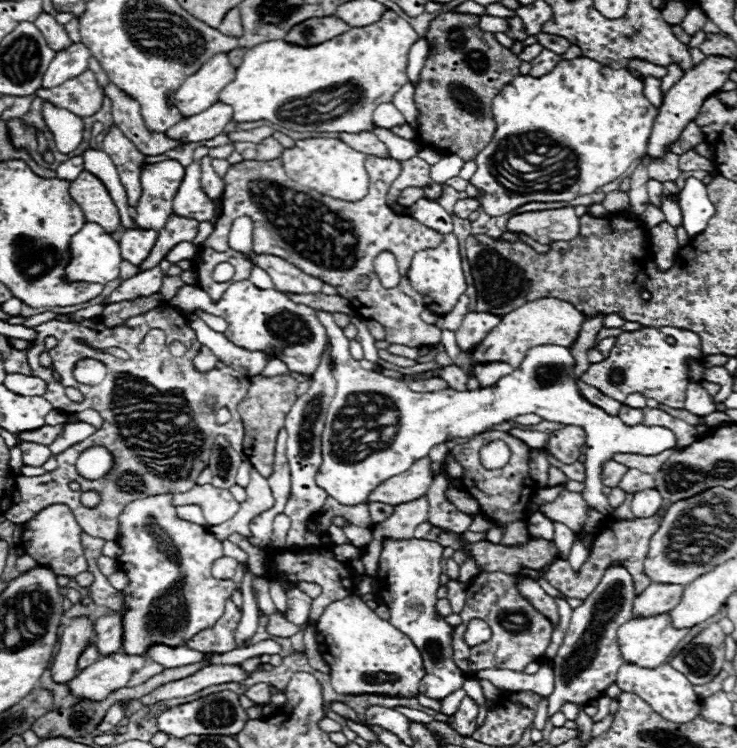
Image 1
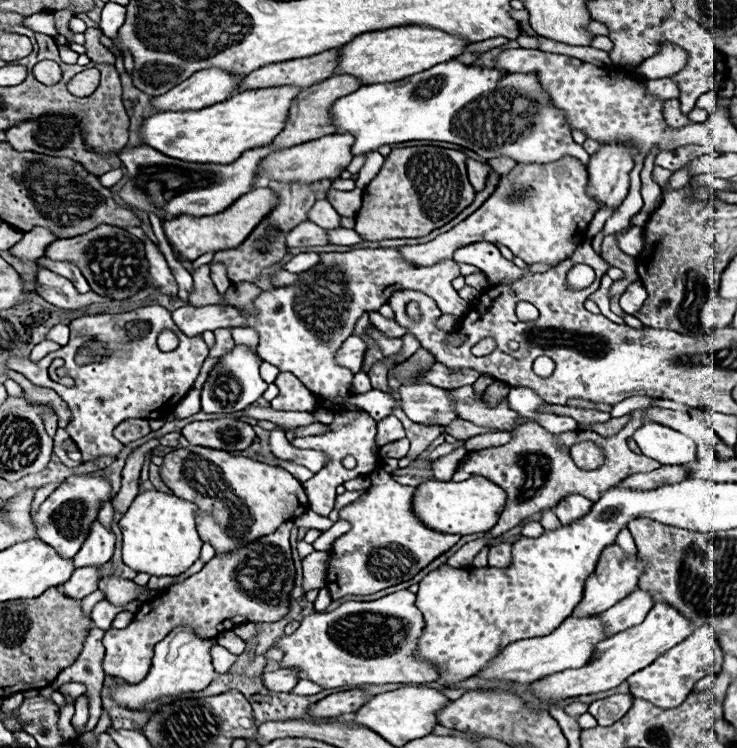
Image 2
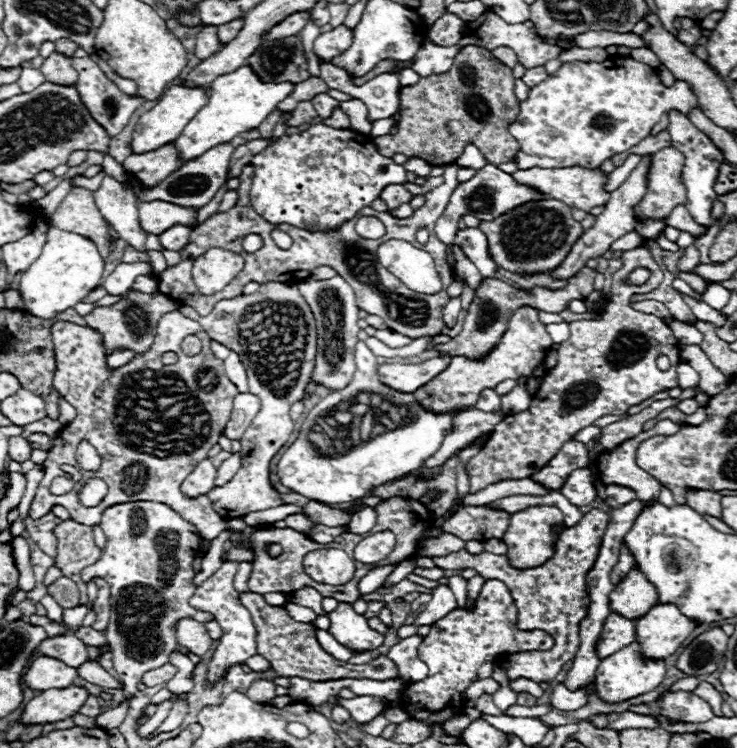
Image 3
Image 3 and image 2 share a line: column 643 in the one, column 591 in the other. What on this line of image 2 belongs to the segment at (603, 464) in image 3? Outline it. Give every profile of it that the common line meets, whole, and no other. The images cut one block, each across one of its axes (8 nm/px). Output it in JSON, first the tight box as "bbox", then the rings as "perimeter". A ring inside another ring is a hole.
{"bbox":[448,410,662,566],"perimeter":[[[644,410],[630,412],[632,420],[612,438],[604,438],[596,432],[580,432],[580,430],[550,434],[540,424],[528,422],[528,424],[522,424],[514,430],[512,440],[508,444],[468,452],[460,460],[452,480],[462,482],[462,480],[468,480],[470,476],[484,476],[484,478],[492,480],[494,484],[498,484],[506,492],[506,510],[500,514],[498,524],[486,532],[486,538],[478,538],[474,542],[468,542],[466,546],[462,546],[454,556],[450,556],[448,564],[450,566],[468,566],[468,564],[472,564],[472,558],[488,544],[488,538],[496,538],[496,536],[512,530],[514,526],[518,526],[522,520],[530,518],[536,512],[552,510],[556,506],[556,502],[560,502],[562,498],[566,498],[570,494],[584,494],[588,500],[596,502],[596,498],[600,498],[602,492],[616,486],[616,482],[622,482],[624,478],[628,478],[628,474],[636,474],[640,470],[660,468],[662,466],[660,462],[656,462],[656,460],[652,460],[644,454],[634,454],[626,446],[626,438],[630,438],[634,434],[634,430],[644,424],[640,414],[644,414]],[[588,440],[596,442],[602,448],[604,464],[594,468],[594,470],[580,470],[572,462],[570,454],[566,450],[562,450],[562,446],[570,448],[574,444],[588,442]]]}

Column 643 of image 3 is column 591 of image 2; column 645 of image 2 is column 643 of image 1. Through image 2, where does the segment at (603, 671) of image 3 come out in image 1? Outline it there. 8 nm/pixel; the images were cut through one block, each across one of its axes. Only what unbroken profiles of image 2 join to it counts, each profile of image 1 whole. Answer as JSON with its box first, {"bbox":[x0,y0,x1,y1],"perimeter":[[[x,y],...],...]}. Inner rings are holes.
{"bbox":[618,614,688,666],"perimeter":[[[660,614],[660,616],[652,616],[652,618],[632,618],[626,624],[622,624],[618,628],[618,646],[620,646],[620,654],[624,658],[624,662],[628,664],[636,664],[636,666],[660,666],[664,664],[670,654],[674,652],[676,644],[688,634],[688,628],[676,630],[670,622],[668,614]]]}

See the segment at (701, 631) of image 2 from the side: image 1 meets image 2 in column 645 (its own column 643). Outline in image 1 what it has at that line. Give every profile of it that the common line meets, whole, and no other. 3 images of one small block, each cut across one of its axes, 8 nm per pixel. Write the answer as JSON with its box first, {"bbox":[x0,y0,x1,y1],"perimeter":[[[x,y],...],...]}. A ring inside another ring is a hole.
{"bbox":[616,662,700,724],"perimeter":[[[668,662],[658,668],[640,668],[640,666],[624,664],[624,666],[620,666],[616,684],[620,686],[620,690],[632,692],[632,694],[640,696],[642,700],[646,700],[656,714],[660,714],[662,718],[666,718],[670,722],[684,724],[684,722],[694,720],[700,714],[700,698],[694,694],[694,686],[688,682],[688,678],[684,674],[674,670]]]}

